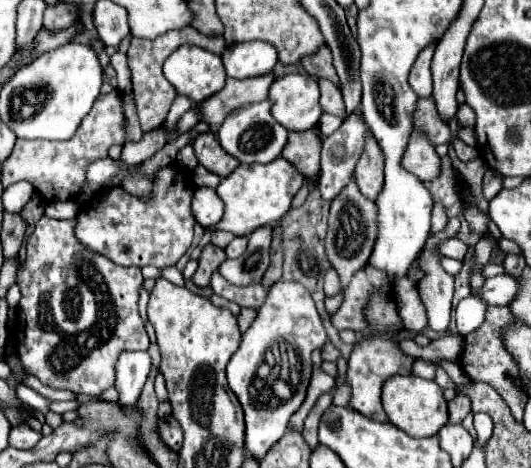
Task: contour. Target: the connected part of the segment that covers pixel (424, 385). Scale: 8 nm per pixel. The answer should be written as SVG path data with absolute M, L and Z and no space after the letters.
M391 376L383 384L383 408L389 416L389 422L413 438L435 436L441 426L447 422L447 402L443 390L433 382L419 376Z

